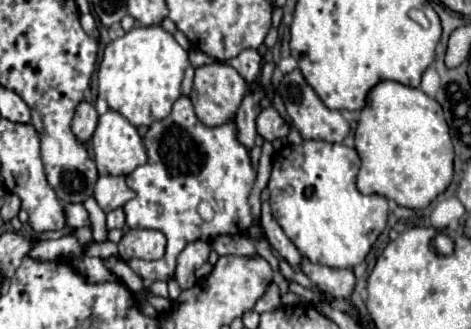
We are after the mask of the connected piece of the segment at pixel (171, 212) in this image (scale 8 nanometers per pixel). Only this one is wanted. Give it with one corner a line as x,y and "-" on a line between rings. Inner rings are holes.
186,96
176,100
176,104
172,106
172,112
164,120
158,120
148,128
144,144
146,144
146,152
148,152
148,162
144,166
138,166
132,174
126,176
128,188
132,188
136,192
136,196
124,204
126,226
128,228
152,228
152,230
164,228
164,234
168,236
168,248
166,248
164,258
154,261
134,258
128,260
128,264
144,280
170,280
174,276
176,258
184,250
186,244
190,244
194,240
212,242
220,234
236,234
236,232
244,234
248,230
248,226
252,224
248,194
250,194
250,188
256,180
256,172
250,164
248,150
236,138
236,124
228,122
218,128
206,128
196,118
192,102
-
220,198
236,198
236,224
230,218
232,212
226,212
226,208
222,208
222,204
218,204
-
200,202
208,202
212,206
212,210
214,210
212,220
206,222
200,218
200,214
196,212
196,206

